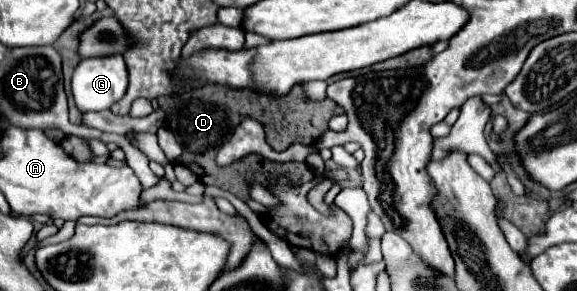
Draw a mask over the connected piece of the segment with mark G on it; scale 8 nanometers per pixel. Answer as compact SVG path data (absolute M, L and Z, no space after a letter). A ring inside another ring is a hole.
M122 56L80 60L72 76L72 96L80 112L108 110L128 88Z

